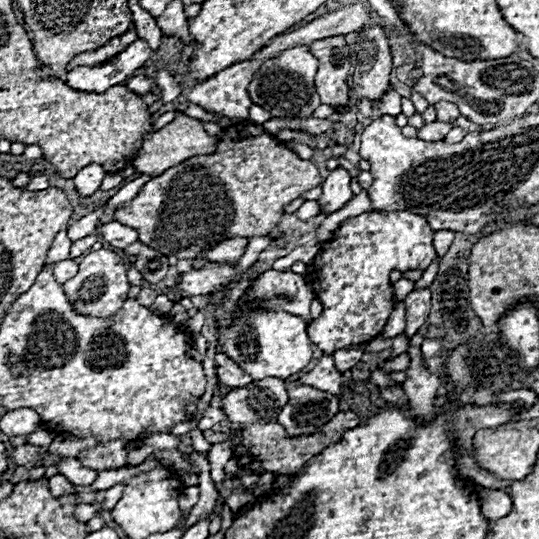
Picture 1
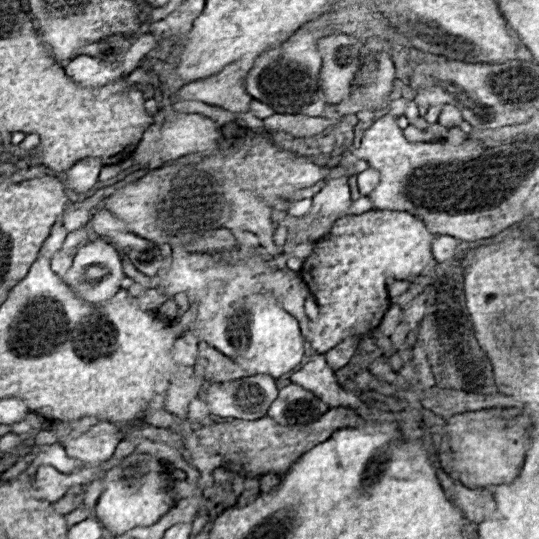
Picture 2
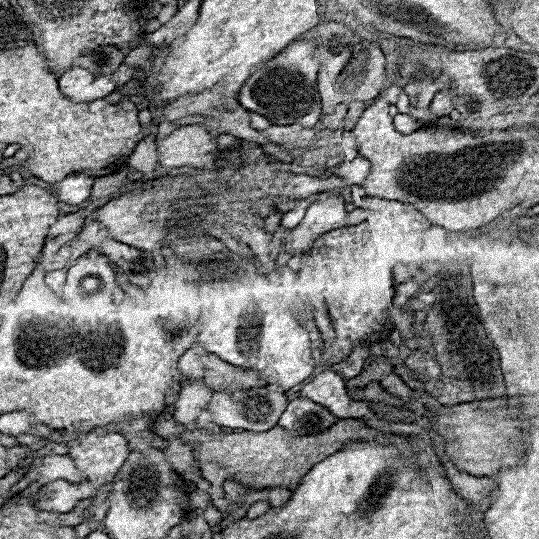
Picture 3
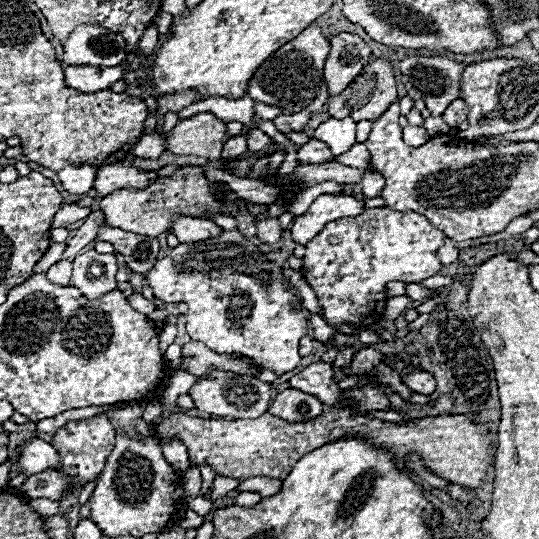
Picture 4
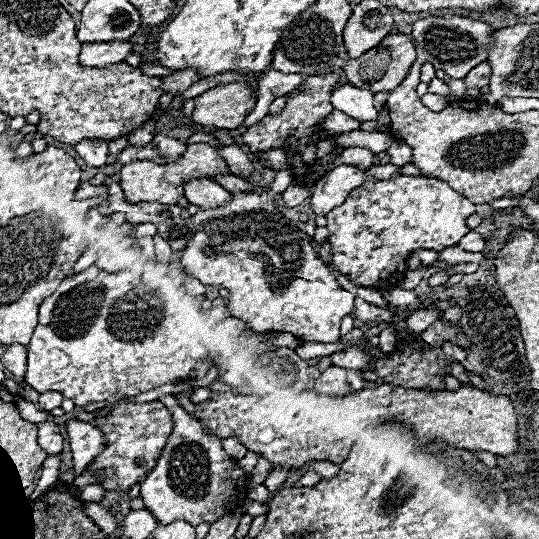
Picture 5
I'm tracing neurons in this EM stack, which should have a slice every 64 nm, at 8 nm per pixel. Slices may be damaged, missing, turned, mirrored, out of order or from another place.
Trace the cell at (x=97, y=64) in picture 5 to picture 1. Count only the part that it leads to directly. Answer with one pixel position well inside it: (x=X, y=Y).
(x=85, y=79)

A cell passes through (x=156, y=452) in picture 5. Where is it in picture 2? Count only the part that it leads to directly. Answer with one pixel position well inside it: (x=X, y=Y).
(x=95, y=447)

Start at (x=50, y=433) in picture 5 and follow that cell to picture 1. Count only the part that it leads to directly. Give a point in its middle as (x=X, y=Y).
(x=23, y=456)

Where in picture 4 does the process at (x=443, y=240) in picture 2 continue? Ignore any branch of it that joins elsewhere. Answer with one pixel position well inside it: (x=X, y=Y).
(x=449, y=254)

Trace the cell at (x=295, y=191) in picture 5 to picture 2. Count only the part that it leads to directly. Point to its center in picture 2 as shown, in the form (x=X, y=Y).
(x=233, y=189)

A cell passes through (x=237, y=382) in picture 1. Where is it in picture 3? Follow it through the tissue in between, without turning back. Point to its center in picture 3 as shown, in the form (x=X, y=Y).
(x=218, y=374)

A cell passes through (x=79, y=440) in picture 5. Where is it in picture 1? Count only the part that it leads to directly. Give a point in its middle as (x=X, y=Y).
(x=70, y=467)

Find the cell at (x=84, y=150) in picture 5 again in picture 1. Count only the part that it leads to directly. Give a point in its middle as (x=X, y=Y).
(x=87, y=180)

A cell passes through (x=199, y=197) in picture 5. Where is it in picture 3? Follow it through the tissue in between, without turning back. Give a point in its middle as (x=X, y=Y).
(x=185, y=247)

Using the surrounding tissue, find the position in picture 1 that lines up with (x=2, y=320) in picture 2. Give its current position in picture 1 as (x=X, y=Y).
(x=9, y=333)

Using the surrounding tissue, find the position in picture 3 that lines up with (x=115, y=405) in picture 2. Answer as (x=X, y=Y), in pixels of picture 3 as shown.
(x=125, y=416)

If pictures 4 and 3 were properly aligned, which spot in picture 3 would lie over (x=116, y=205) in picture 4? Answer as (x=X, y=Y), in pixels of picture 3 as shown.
(x=110, y=216)

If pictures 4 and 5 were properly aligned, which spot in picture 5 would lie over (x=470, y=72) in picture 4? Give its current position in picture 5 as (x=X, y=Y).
(x=488, y=36)

